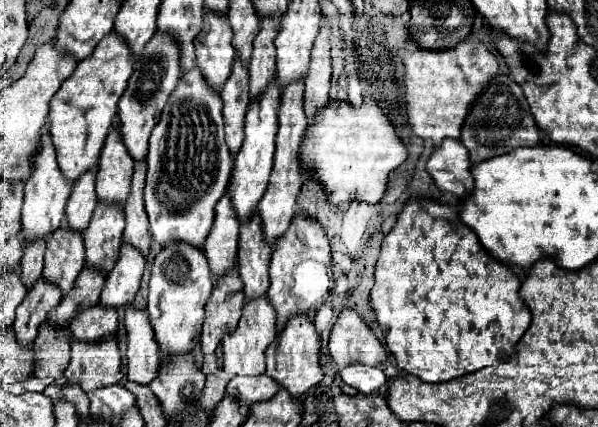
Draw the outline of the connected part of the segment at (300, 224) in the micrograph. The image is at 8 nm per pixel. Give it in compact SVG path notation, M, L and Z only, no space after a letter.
M297 213L291 221L287 233L275 241L275 251L269 265L271 287L267 291L269 301L277 311L277 331L281 331L287 319L295 313L315 313L333 287L333 265L331 265L331 247L325 231L313 215Z

